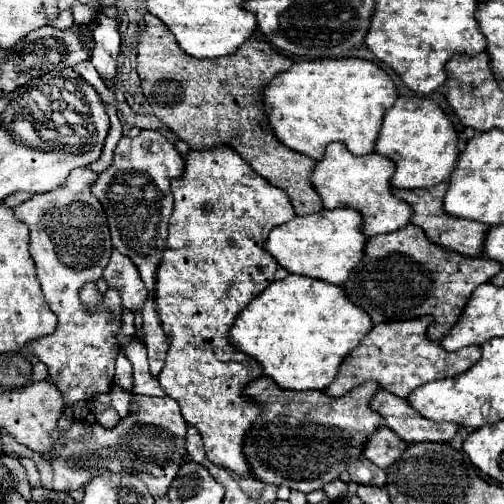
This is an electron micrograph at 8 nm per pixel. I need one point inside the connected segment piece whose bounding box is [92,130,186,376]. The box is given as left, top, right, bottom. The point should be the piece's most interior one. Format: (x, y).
(135, 191)

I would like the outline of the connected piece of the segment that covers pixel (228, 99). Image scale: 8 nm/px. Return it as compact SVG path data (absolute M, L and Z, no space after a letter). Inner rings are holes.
M146 14L146 30L138 44L138 74L142 80L144 96L148 98L150 106L152 106L152 112L164 124L168 124L168 128L174 130L184 142L188 142L192 146L192 150L210 150L220 144L232 146L260 176L264 176L270 184L282 188L290 196L298 216L308 216L308 214L324 210L320 194L316 192L316 188L310 182L316 162L312 158L284 146L274 136L272 126L264 112L264 104L262 104L262 84L270 82L276 74L286 72L288 66L292 66L292 64L294 62L290 58L286 58L284 54L278 54L278 50L274 50L266 40L260 40L260 38L246 40L240 46L240 50L230 56L214 58L214 60L198 60L198 58L182 52L182 48L176 44L174 34L168 32L168 26L152 14Z

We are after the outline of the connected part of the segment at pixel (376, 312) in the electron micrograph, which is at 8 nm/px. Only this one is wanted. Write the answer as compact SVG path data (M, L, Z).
M408 224L402 230L368 238L366 256L360 262L360 266L350 274L348 282L344 282L344 290L346 290L348 298L352 298L352 302L356 302L364 310L368 310L374 324L390 322L390 320L410 320L410 318L426 316L426 314L432 316L434 322L428 328L428 338L440 342L454 328L458 318L462 316L464 306L468 304L468 298L472 296L472 292L480 284L492 280L500 270L502 270L500 262L490 260L486 256L470 258L470 256L454 254L452 250L444 250L444 246L438 246L438 244L430 242L426 238L424 230L420 230L418 226Z

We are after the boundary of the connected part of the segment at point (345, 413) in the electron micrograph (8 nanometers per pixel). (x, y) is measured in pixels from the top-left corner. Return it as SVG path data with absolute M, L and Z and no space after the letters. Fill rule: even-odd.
M264 376L252 380L246 386L246 394L262 404L262 414L252 424L244 444L252 476L306 494L340 478L348 464L362 458L368 438L384 422L384 418L370 408L376 390L380 390L378 382L366 380L346 396L334 398L320 390L284 390L272 378Z

